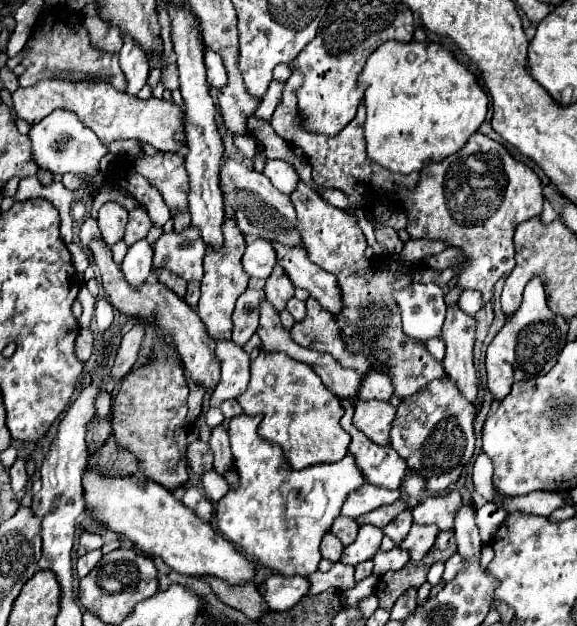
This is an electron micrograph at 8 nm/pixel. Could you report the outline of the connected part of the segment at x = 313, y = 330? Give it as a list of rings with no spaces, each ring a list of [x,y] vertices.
[[[316,298],[306,300],[306,316],[300,322],[294,322],[290,336],[296,344],[316,350],[316,352],[328,352],[332,354],[342,366],[348,366],[356,370],[358,374],[366,374],[370,370],[370,364],[364,362],[364,356],[352,356],[346,352],[344,342],[340,338],[340,330],[328,310],[324,310]]]

